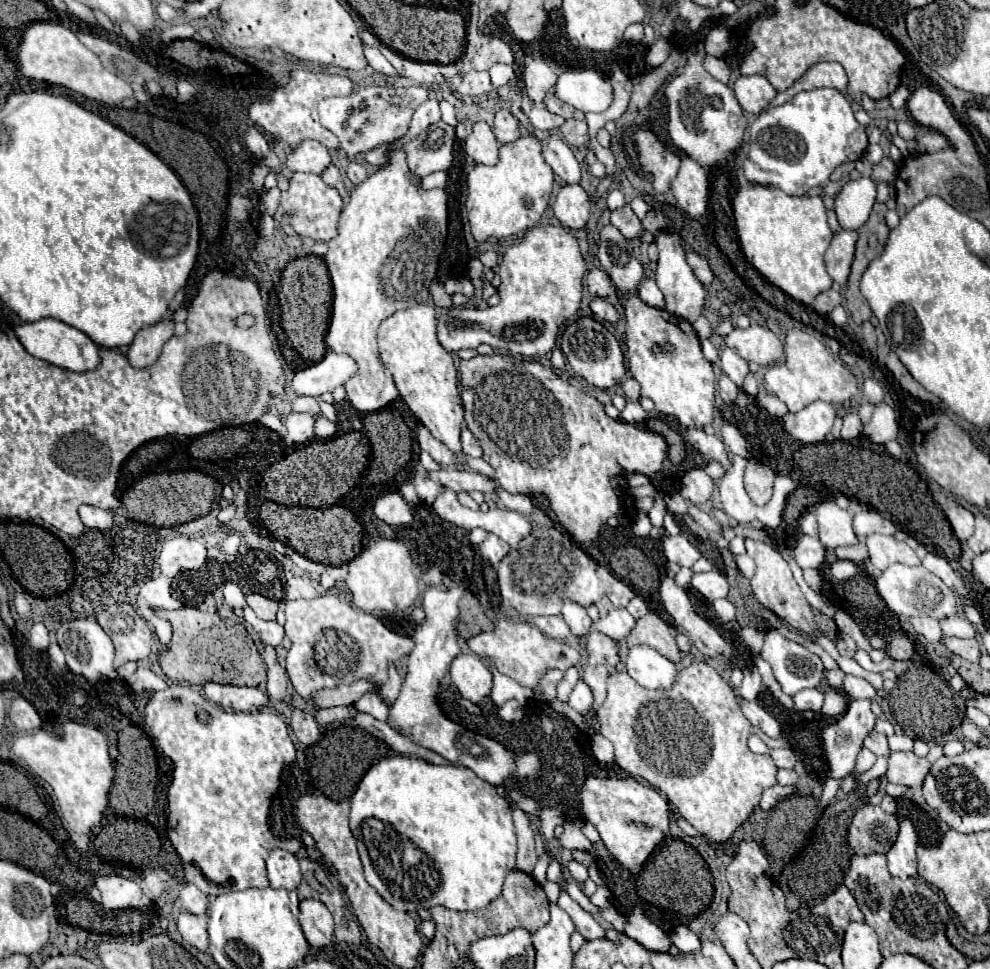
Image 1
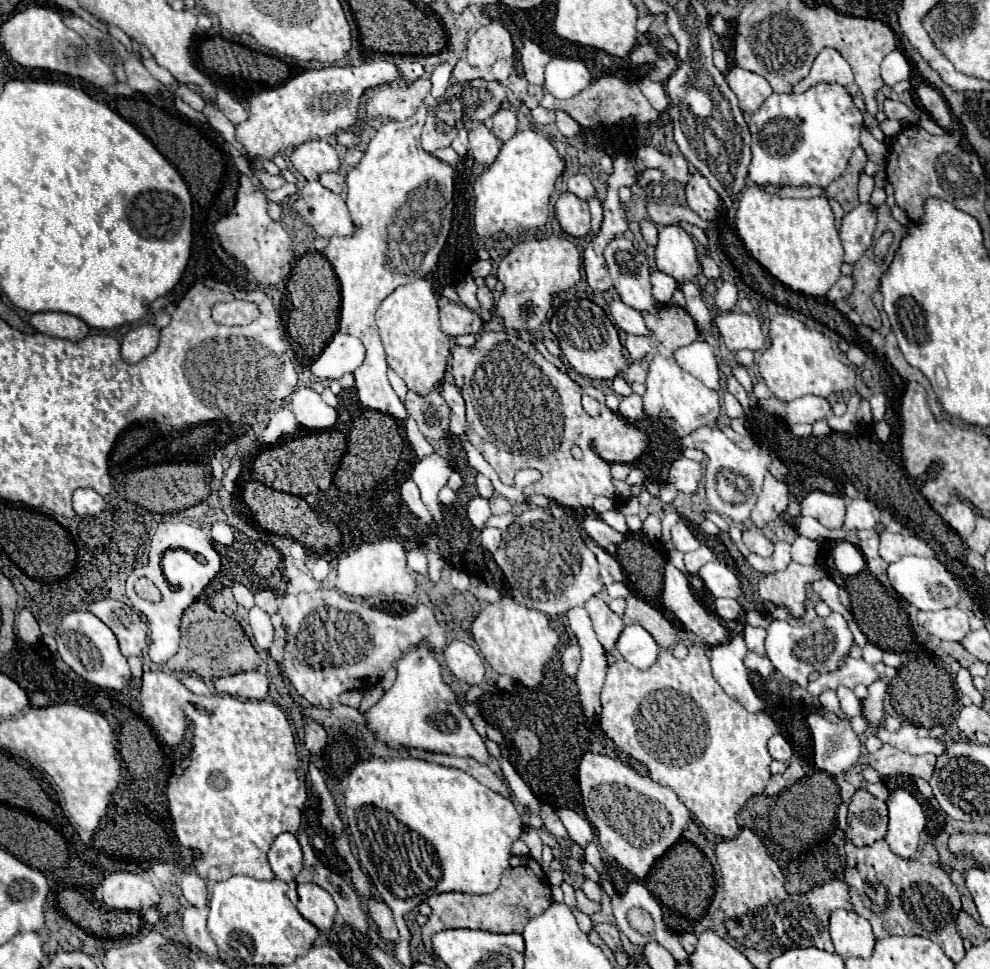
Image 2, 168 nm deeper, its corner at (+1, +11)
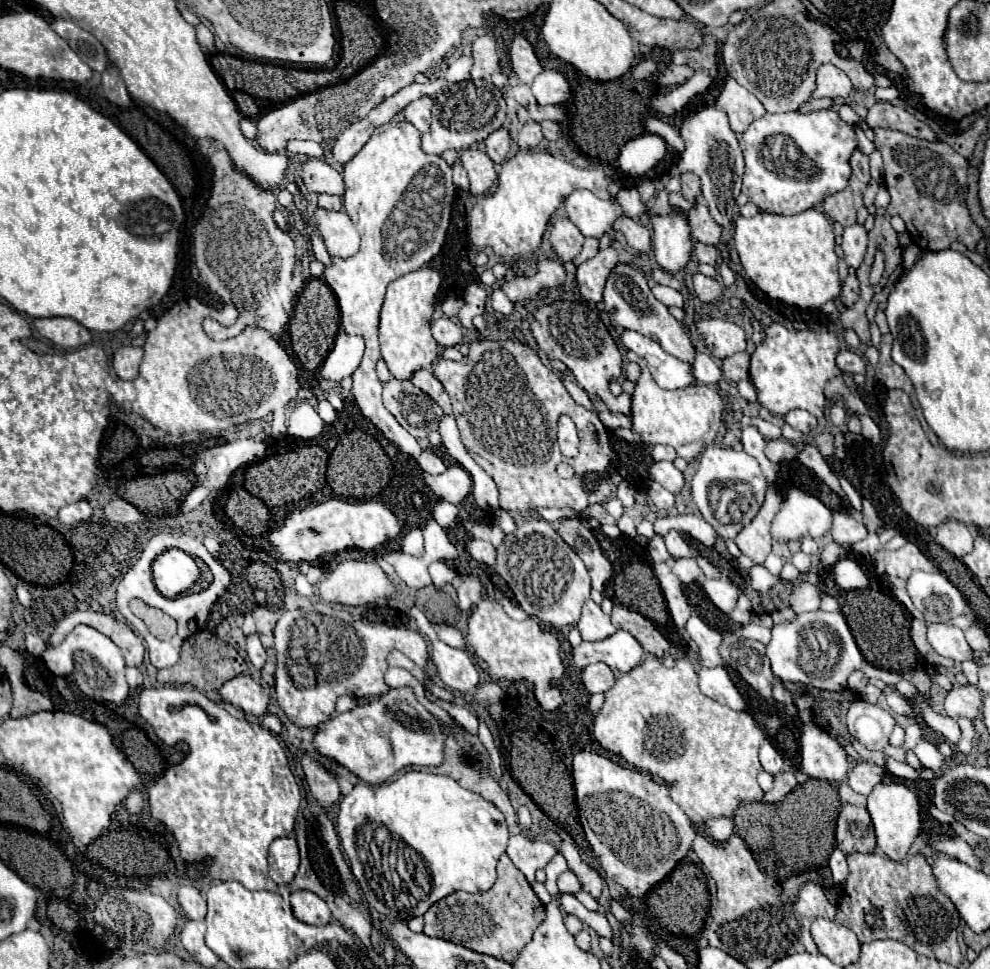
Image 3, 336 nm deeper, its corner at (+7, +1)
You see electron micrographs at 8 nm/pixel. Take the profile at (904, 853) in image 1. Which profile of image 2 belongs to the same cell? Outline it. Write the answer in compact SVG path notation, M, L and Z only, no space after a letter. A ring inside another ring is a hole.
M895 789L887 797L889 829L885 841L899 857L913 857L919 845L919 835L925 829L925 813L919 801L907 789Z

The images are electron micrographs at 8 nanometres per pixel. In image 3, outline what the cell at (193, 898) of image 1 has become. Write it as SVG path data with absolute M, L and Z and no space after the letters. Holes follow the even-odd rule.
M183 885L179 889L179 903L181 903L183 913L189 919L197 919L197 921L205 919L207 907L205 907L205 897L199 893L199 889L195 889L191 885Z

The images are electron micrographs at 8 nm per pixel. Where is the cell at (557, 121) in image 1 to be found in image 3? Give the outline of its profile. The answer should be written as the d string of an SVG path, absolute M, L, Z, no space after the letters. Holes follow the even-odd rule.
M529 121L529 123L525 123L523 129L519 131L517 145L519 145L521 149L531 149L531 147L537 147L541 141L543 141L541 125L535 123L535 121Z

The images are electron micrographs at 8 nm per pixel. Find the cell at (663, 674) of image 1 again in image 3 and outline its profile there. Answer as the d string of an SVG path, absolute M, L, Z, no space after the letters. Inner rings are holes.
M617 631L615 635L611 635L603 641L595 641L595 643L583 641L579 647L575 647L573 649L573 667L577 671L581 671L589 663L603 661L611 669L615 669L619 673L627 673L641 663L643 655L645 655L643 647L631 633Z

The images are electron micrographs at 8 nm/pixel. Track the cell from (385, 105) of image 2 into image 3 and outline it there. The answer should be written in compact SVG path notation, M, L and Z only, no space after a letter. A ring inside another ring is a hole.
M421 97L417 101L411 101L403 111L403 119L413 123L421 133L425 133L429 129L429 121L431 121L431 107L433 107L433 99L431 97Z

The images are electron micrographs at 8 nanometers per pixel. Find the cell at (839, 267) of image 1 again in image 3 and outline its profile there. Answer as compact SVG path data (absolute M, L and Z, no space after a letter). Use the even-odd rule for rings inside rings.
M855 223L845 227L843 231L843 241L841 241L841 249L845 253L845 263L853 269L857 269L865 257L867 251L867 231L863 225Z

